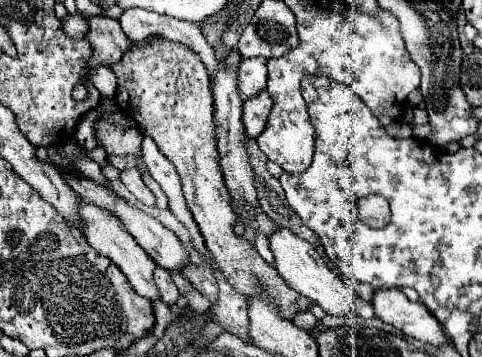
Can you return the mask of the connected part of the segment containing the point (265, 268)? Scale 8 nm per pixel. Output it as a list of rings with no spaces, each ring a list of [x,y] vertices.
[[[155,39],[149,45],[133,43],[123,59],[111,65],[119,85],[115,101],[123,115],[135,119],[141,133],[151,135],[161,153],[175,165],[187,207],[193,213],[205,245],[213,255],[213,261],[229,281],[233,289],[243,293],[247,301],[263,289],[279,307],[283,319],[293,319],[297,311],[307,311],[311,301],[301,293],[295,293],[277,273],[277,269],[255,251],[255,247],[233,233],[237,225],[235,209],[231,209],[231,195],[227,193],[223,173],[219,171],[219,153],[215,149],[215,119],[213,97],[209,87],[209,75],[197,53],[171,43],[167,39]]]

